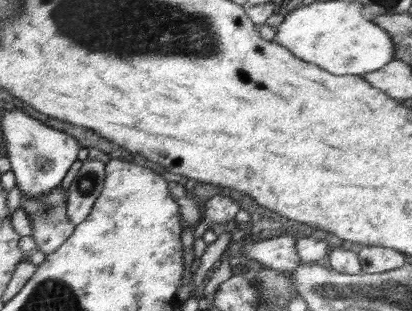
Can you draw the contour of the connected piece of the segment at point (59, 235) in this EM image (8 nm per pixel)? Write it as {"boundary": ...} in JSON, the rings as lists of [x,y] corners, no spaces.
{"boundary":[[[59,184],[57,188],[43,194],[41,198],[31,198],[27,200],[25,196],[21,198],[21,206],[19,207],[26,211],[28,218],[31,221],[31,236],[36,242],[37,250],[41,250],[45,255],[54,253],[68,238],[73,234],[75,224],[69,222],[66,214],[67,209],[67,190]]]}

